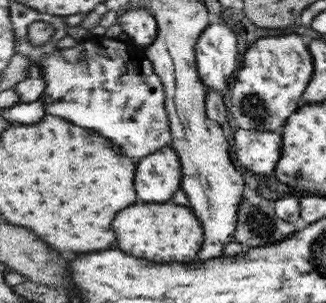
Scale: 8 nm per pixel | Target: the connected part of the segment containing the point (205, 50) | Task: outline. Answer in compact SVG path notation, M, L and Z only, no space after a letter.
M208 25L208 29L200 35L196 46L200 79L208 84L209 89L227 87L227 79L231 79L233 69L237 67L237 37L225 25Z

